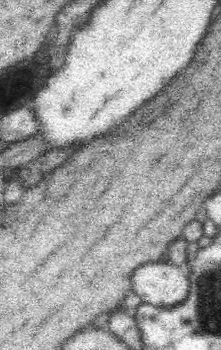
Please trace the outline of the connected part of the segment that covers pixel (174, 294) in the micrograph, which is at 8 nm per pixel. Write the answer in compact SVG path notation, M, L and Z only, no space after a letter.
M152 264L134 273L133 291L142 302L160 309L174 309L190 296L190 267Z

